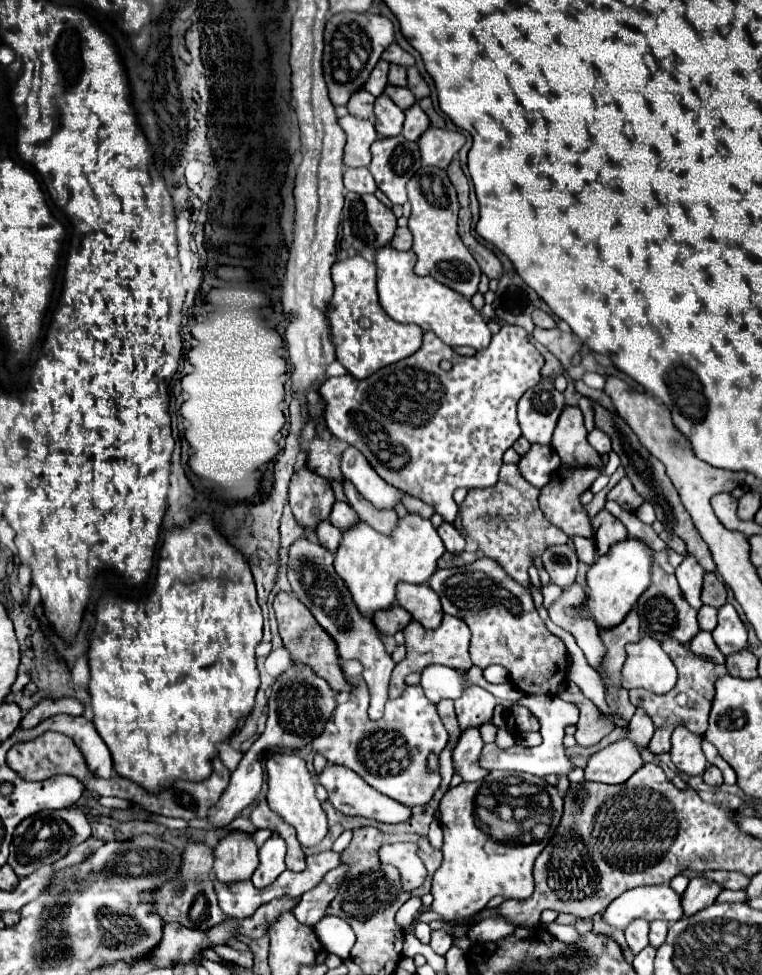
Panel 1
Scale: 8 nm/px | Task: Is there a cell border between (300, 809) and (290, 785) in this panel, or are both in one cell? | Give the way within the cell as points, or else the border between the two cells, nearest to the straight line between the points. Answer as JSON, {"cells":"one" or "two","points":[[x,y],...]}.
{"cells":"one","points":[[295,797]]}

